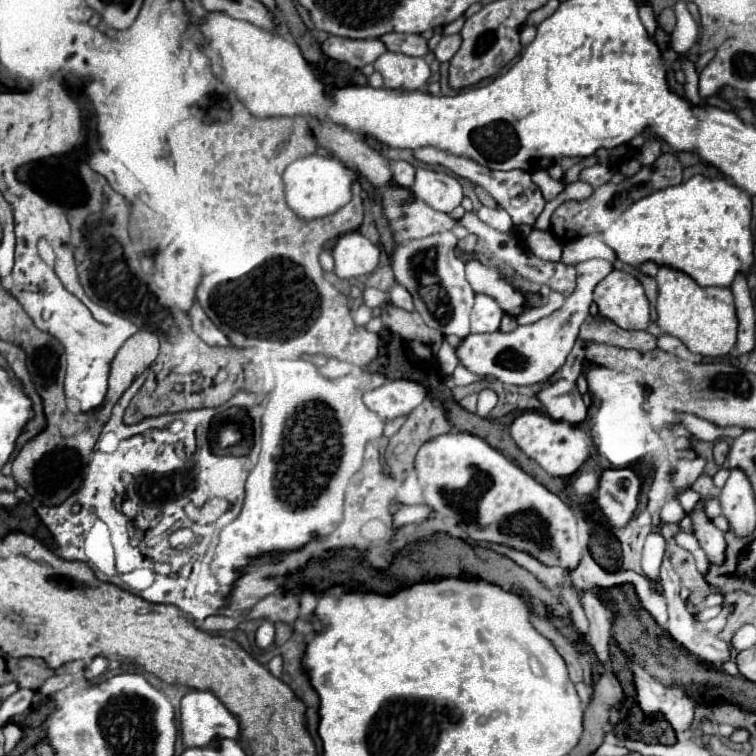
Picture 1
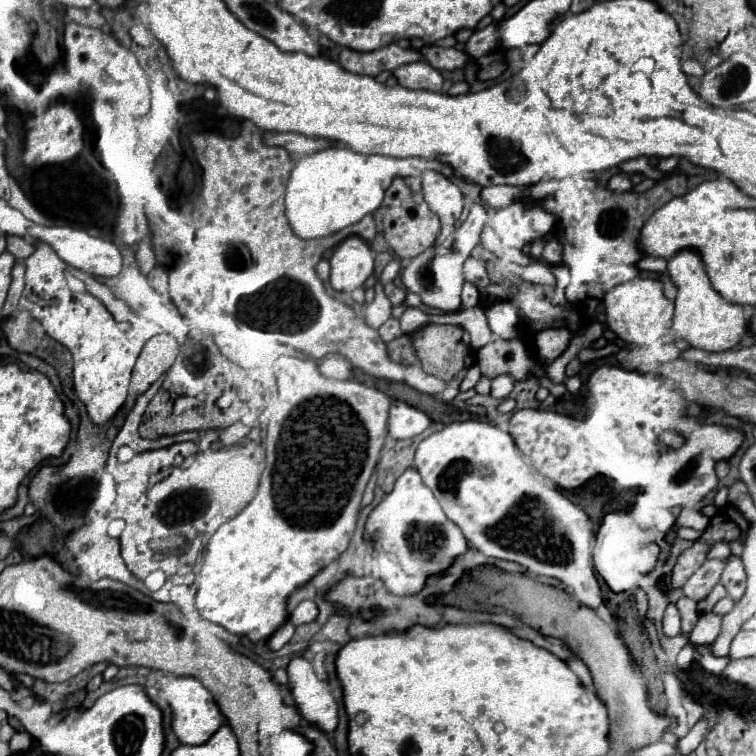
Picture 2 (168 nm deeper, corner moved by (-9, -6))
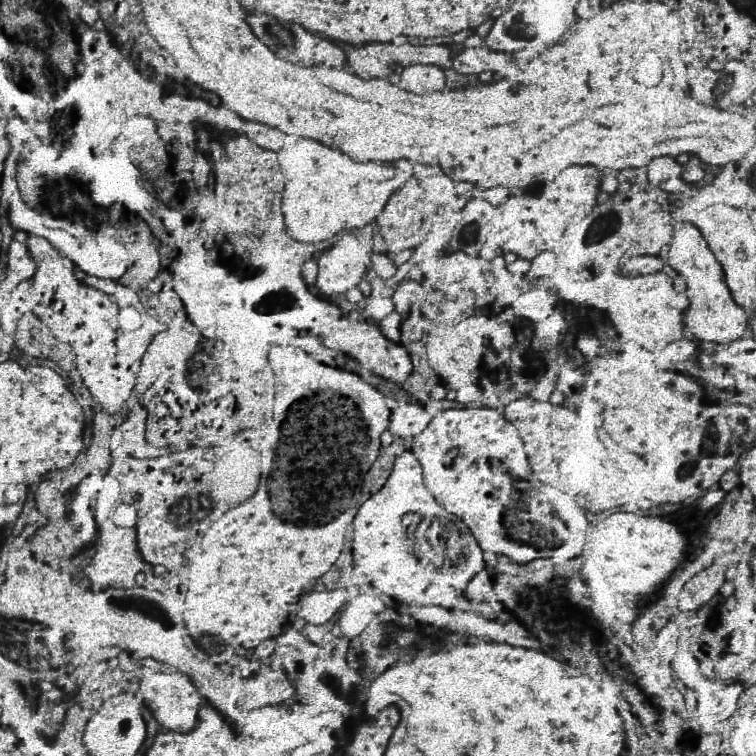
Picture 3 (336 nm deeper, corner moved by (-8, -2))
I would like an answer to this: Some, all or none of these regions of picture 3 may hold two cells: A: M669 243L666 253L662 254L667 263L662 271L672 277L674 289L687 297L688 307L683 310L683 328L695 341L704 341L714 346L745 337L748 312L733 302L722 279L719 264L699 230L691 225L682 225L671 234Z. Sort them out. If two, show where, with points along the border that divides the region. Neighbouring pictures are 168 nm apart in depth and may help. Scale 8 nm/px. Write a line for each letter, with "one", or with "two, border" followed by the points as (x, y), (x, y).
A: two, border (666, 264), (669, 264), (685, 282), (684, 292)

